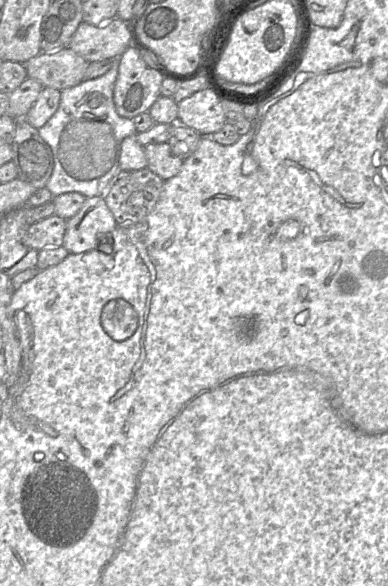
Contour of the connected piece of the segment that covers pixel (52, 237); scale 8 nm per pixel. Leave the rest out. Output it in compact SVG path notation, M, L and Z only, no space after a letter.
M52 215L43 220L32 223L22 238L22 243L37 251L48 247L63 245L66 231L66 220Z

